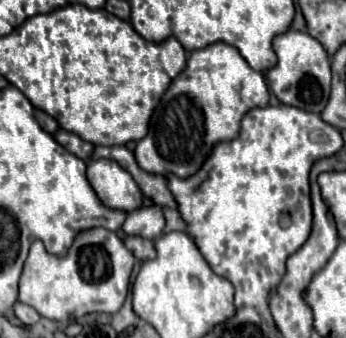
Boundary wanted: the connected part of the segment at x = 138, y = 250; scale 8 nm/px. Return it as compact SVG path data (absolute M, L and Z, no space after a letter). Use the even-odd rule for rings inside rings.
M126 236L124 244L128 246L128 250L132 250L132 254L138 260L152 260L156 256L156 248L152 240L144 240L140 236Z

